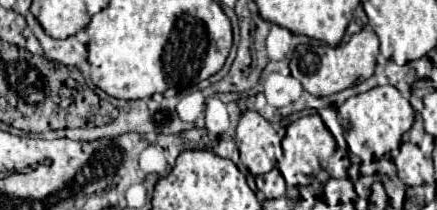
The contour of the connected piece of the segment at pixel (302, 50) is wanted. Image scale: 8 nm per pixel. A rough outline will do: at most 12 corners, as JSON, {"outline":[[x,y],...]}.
{"outline":[[378,37],[298,45],[290,73],[326,97],[372,77]]}

